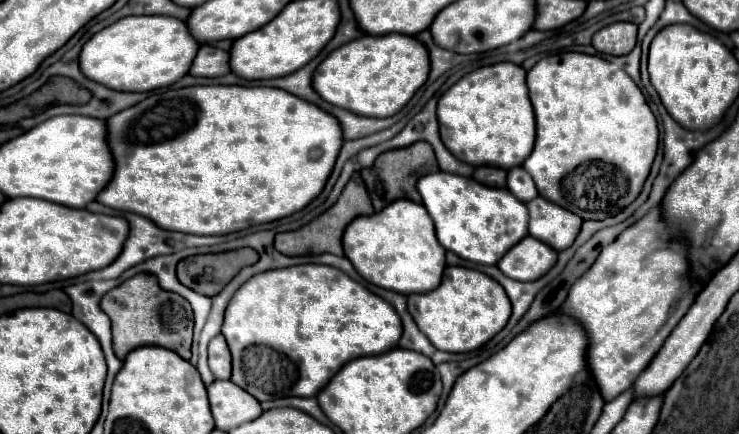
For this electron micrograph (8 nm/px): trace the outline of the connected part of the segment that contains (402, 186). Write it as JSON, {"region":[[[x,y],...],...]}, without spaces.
{"region":[[[415,142],[415,144],[407,146],[407,148],[397,148],[397,150],[383,152],[375,160],[373,168],[363,168],[361,170],[361,176],[363,176],[365,184],[367,184],[369,196],[373,200],[373,208],[375,208],[375,212],[379,212],[381,208],[395,202],[397,198],[409,198],[413,202],[421,202],[421,196],[419,196],[415,184],[417,184],[417,180],[421,176],[431,174],[431,172],[439,172],[433,148],[427,142]]]}

